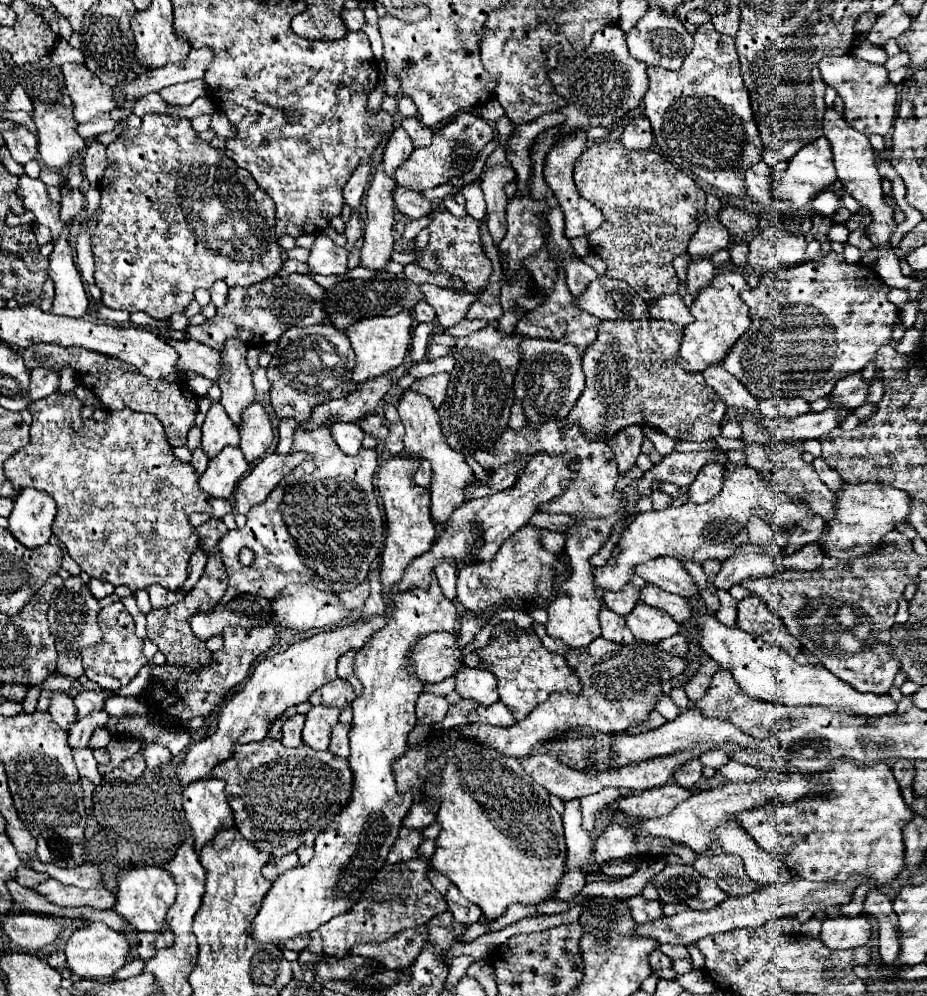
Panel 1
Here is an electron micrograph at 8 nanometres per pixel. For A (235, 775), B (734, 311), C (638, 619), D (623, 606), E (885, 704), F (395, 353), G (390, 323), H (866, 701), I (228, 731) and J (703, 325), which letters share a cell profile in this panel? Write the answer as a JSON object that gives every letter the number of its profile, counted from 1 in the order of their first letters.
{"A":1,"B":2,"C":3,"D":4,"E":5,"F":6,"G":6,"H":5,"I":7,"J":2}

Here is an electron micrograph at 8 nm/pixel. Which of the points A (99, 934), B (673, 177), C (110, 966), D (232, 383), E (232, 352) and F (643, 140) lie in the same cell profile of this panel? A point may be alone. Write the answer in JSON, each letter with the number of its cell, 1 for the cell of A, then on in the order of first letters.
{"A":1,"B":2,"C":1,"D":3,"E":3,"F":4}

